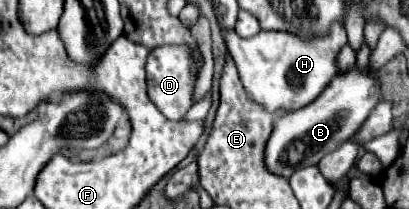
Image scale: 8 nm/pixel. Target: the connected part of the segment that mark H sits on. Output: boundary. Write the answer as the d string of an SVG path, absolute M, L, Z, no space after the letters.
M331 23L325 35L311 35L309 39L287 31L259 31L251 39L241 39L235 31L229 31L225 43L247 95L275 115L277 111L297 111L321 95L337 75L337 55L347 43L347 35L341 23Z

